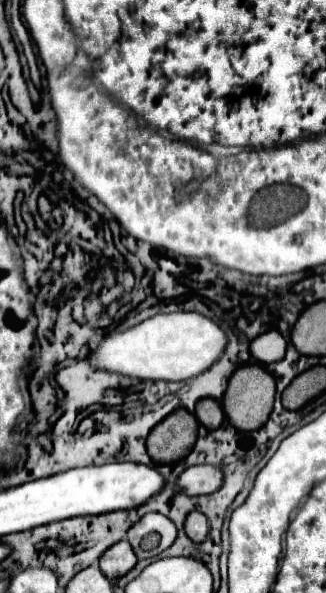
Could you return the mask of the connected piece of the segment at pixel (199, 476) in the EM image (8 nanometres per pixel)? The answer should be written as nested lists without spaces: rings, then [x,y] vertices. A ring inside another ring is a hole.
[[[214,465],[188,467],[178,479],[178,487],[186,495],[210,495],[218,491],[222,483],[224,483],[224,471]]]

